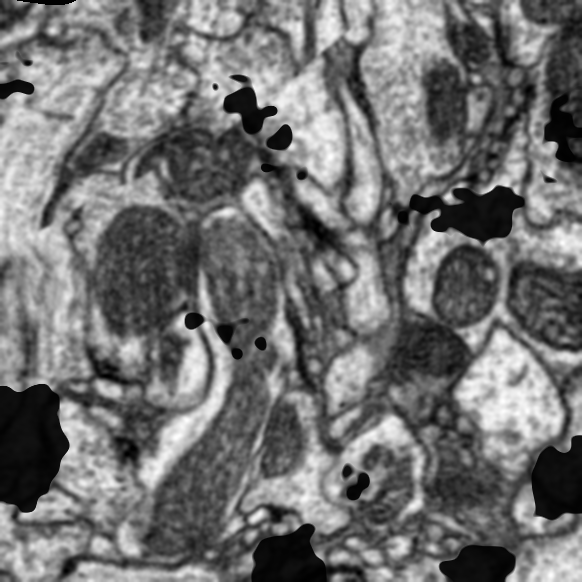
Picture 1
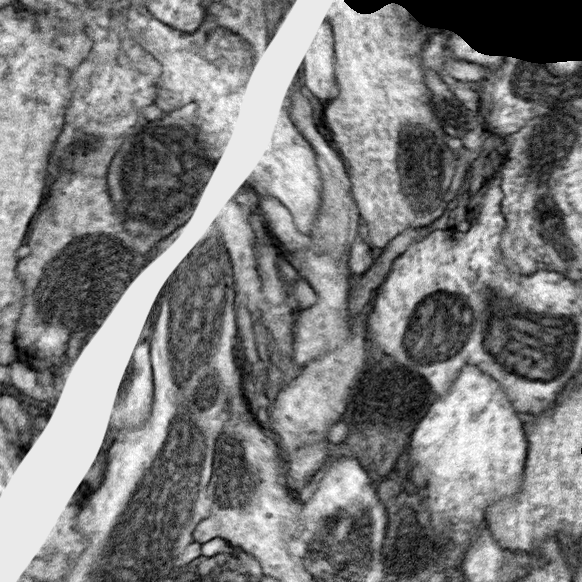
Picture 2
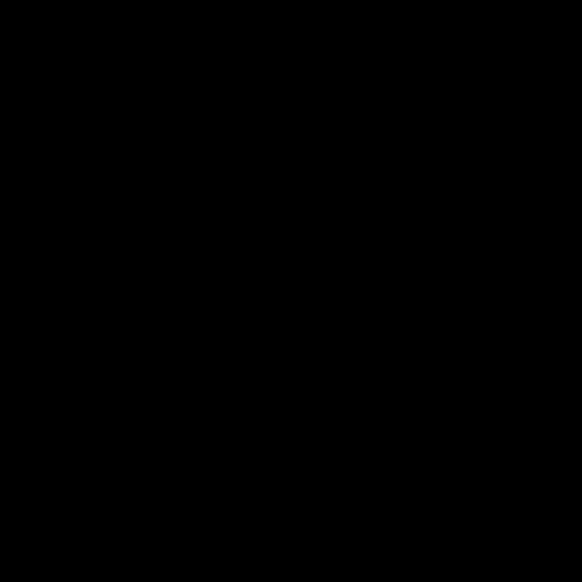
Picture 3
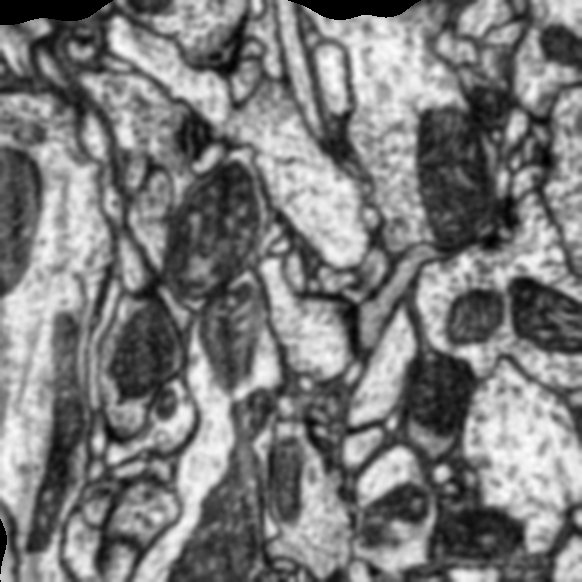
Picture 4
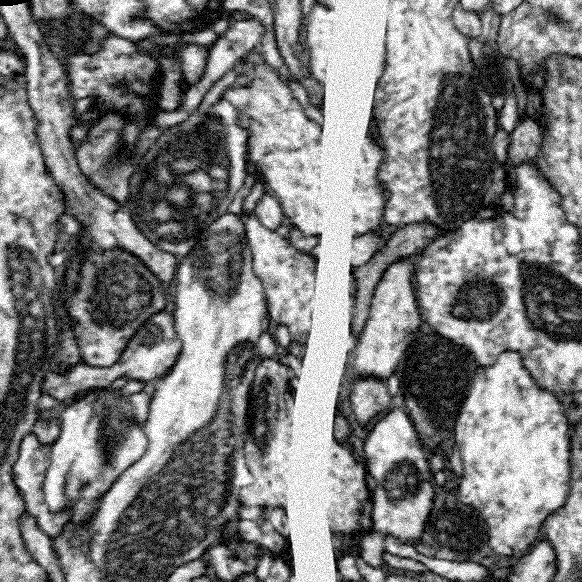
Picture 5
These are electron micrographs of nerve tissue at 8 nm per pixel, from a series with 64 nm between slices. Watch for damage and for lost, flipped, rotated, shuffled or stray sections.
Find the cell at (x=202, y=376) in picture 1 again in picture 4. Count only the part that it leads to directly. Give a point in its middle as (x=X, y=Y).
(x=172, y=419)

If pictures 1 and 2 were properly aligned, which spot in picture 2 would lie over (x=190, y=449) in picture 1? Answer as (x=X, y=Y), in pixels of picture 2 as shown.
(x=141, y=482)

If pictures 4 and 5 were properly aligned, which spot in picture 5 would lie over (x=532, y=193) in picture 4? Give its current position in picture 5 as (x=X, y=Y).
(x=528, y=152)

